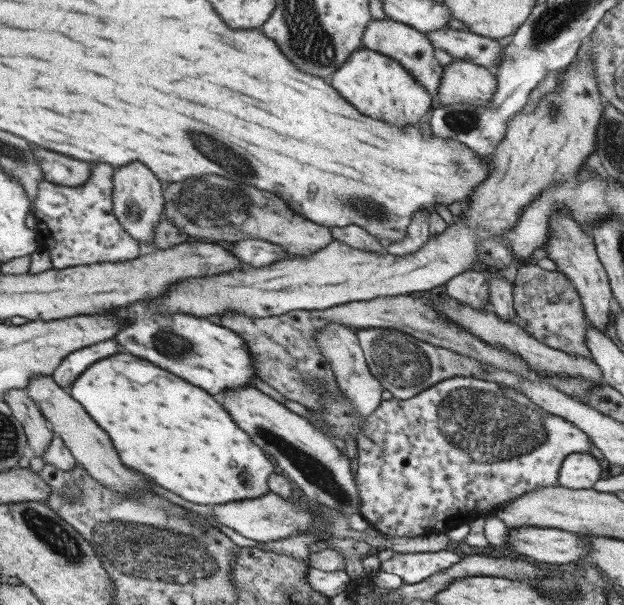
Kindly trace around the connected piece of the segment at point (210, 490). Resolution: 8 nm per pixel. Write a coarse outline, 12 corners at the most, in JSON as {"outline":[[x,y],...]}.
{"outline":[[114,354],[70,396],[120,460],[194,504],[269,493],[228,412]]}

